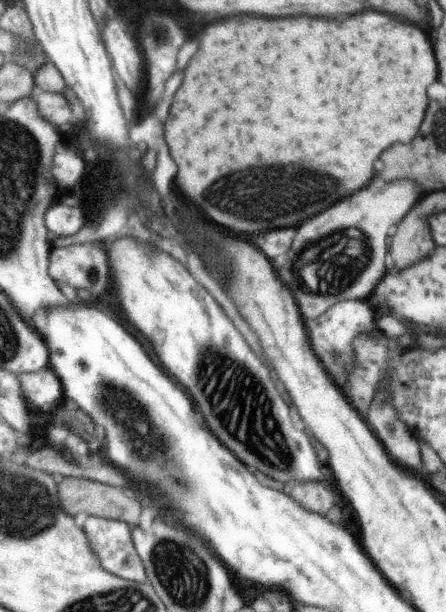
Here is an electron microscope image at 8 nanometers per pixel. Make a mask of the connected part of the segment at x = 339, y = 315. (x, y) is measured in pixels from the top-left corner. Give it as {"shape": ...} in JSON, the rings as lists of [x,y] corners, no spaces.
{"shape":[[[343,301],[328,307],[314,321],[308,321],[307,333],[310,334],[311,349],[319,357],[323,369],[327,371],[338,389],[346,393],[345,380],[351,372],[358,371],[359,357],[354,349],[355,339],[365,336],[363,331],[371,331],[373,313],[365,301]]]}

